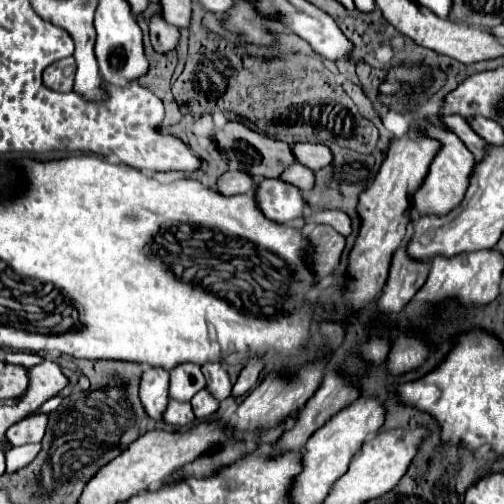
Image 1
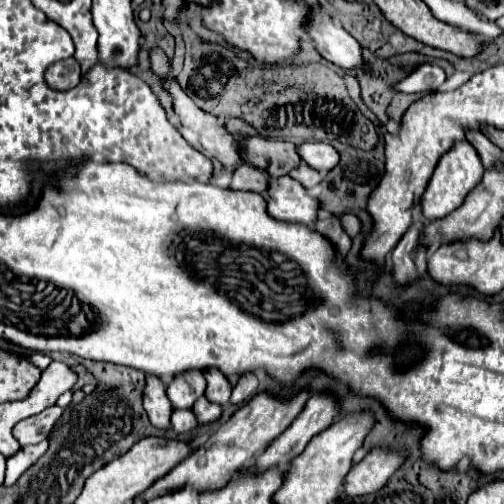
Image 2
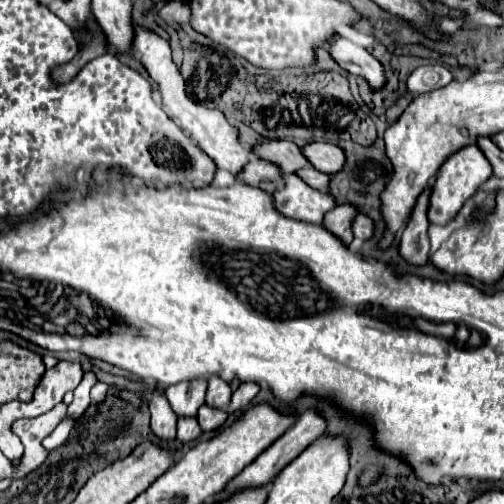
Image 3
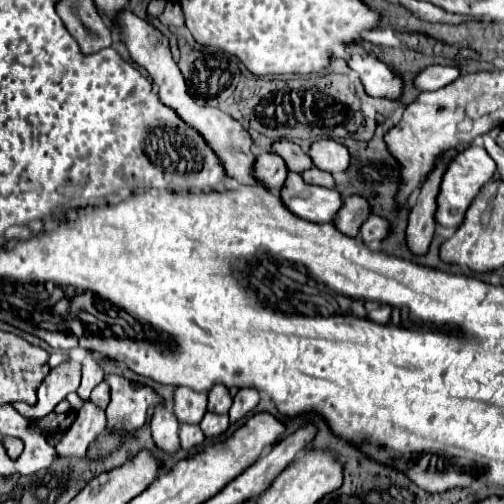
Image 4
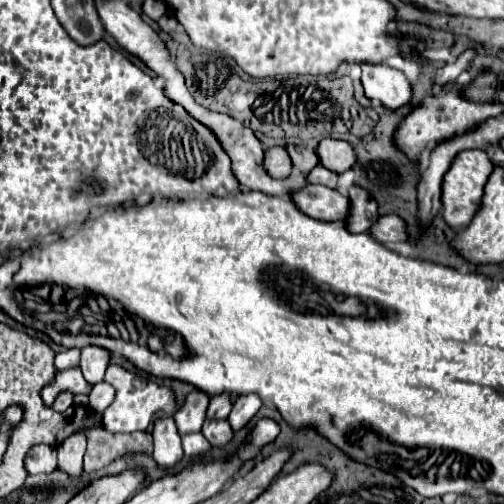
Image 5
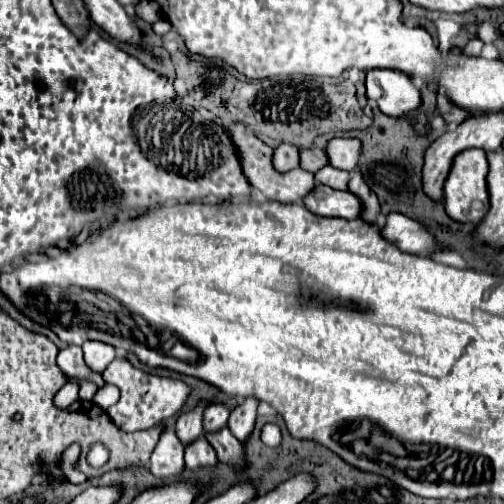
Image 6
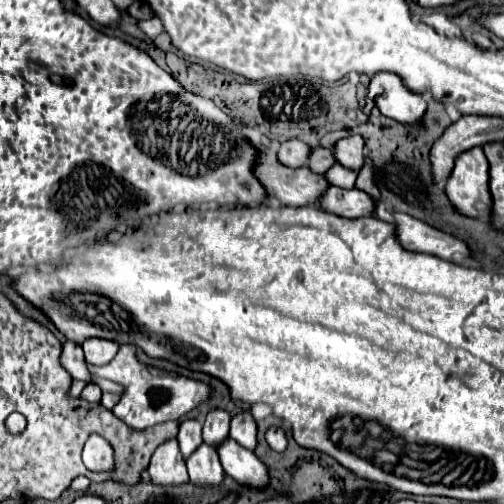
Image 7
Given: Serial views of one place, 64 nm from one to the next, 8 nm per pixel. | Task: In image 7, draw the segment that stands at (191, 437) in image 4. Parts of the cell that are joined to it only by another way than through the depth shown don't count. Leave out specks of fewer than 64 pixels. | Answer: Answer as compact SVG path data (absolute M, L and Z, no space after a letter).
M202 442L192 456L186 458L186 466L188 466L188 474L190 480L194 484L202 484L202 486L216 486L222 482L224 478L224 470L222 464L218 460L218 452L216 448L212 448L210 444Z

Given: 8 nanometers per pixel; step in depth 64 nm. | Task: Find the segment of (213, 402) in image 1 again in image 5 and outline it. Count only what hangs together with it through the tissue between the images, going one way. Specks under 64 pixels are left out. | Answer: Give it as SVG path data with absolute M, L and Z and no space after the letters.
M206 418L204 426L202 426L202 434L212 446L224 446L232 440L232 428L230 428L228 420Z

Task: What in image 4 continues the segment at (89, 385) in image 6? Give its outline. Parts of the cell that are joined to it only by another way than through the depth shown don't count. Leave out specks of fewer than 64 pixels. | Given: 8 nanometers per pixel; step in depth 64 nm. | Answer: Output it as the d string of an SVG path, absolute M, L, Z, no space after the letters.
M78 362L52 368L38 388L38 402L34 406L28 406L24 402L14 402L12 406L26 418L48 416L62 398L66 398L70 392L76 392L80 386L80 370L82 366Z

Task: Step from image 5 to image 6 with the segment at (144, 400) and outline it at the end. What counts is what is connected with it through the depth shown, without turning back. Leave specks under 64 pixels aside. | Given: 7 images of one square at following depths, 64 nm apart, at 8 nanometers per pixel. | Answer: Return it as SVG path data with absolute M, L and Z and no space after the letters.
M116 358L108 364L108 368L104 370L102 378L108 384L114 384L120 388L120 400L106 410L108 418L124 432L136 432L136 430L148 430L152 426L156 426L158 422L176 416L180 412L180 408L186 402L186 396L190 392L190 388L180 382L180 380L170 380L170 378L160 378L160 376L148 376L142 370L136 370L128 360L124 358Z

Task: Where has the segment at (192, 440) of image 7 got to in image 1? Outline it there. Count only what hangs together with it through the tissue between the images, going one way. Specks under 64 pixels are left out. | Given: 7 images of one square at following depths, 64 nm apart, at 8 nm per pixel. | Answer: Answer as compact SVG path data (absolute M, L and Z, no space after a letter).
M184 362L170 370L170 396L174 400L190 400L200 388L206 386L200 364Z

